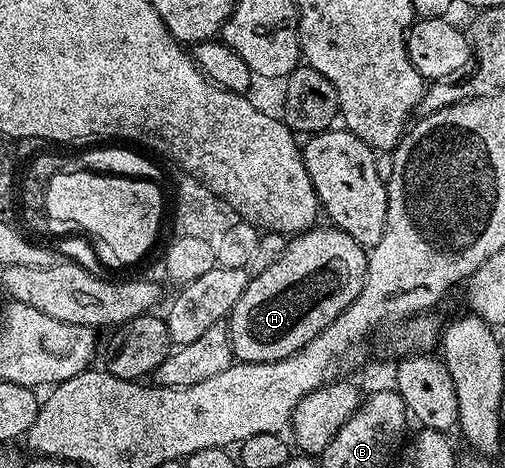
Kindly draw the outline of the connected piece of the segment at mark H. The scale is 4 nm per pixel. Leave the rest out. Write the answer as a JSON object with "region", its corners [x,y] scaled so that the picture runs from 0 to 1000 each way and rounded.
{"region":[[[620,483],[606,496],[580,502],[564,519],[558,551],[550,551],[543,568],[519,577],[519,585],[499,590],[479,637],[463,645],[463,662],[448,690],[459,724],[459,756],[473,776],[525,778],[582,759],[624,718],[634,718],[638,705],[646,705],[646,697],[653,697],[653,688],[661,688],[661,679],[709,637],[729,575],[729,538],[673,485],[634,485]]]}

